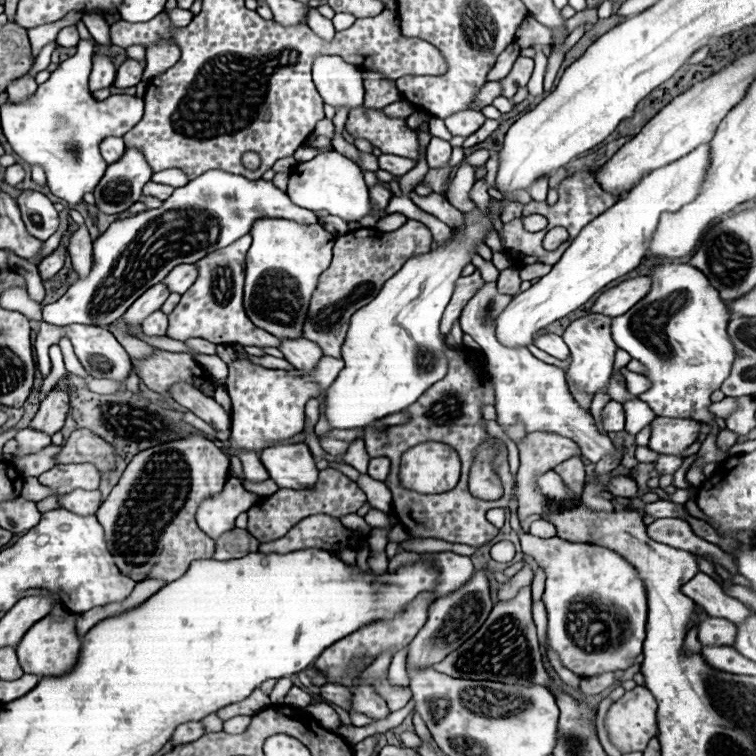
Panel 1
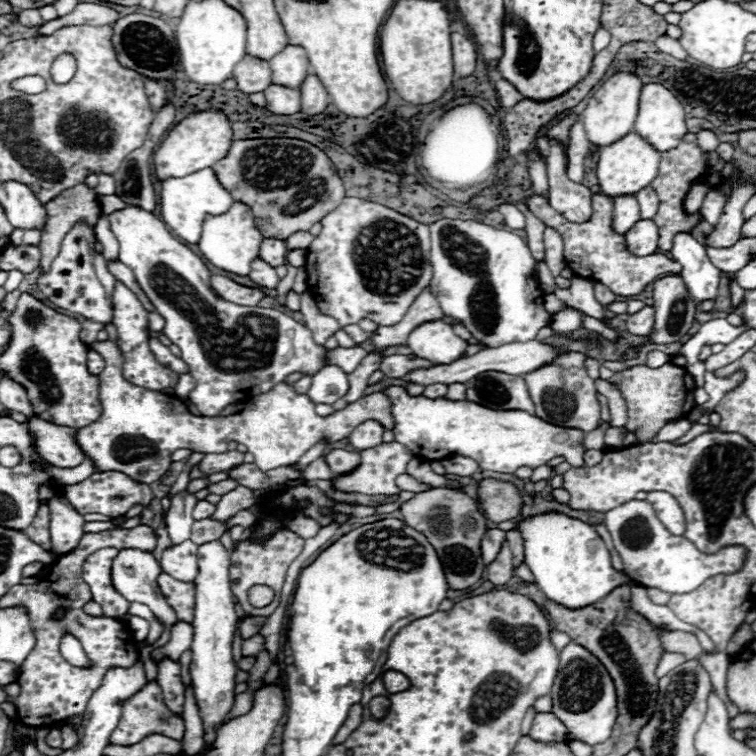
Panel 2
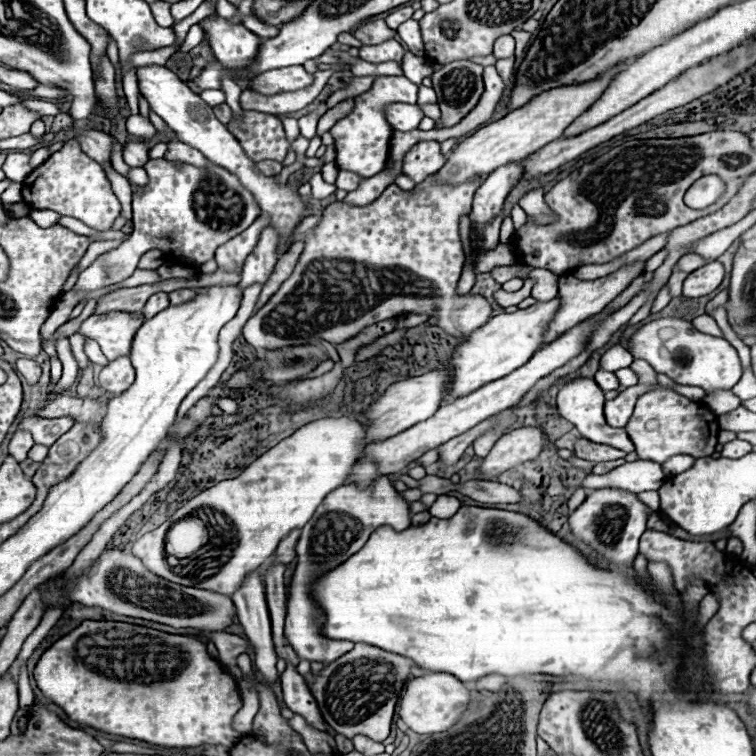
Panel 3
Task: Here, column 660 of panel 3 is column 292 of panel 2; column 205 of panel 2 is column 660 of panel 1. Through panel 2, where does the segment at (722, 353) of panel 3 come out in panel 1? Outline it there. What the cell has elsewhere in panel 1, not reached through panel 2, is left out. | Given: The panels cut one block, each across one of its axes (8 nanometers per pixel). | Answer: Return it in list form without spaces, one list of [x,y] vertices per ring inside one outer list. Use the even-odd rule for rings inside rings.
[[[658,264],[650,268],[648,276],[652,280],[650,292],[626,314],[612,320],[612,338],[618,348],[646,366],[652,388],[638,398],[646,402],[656,416],[692,418],[714,426],[686,472],[686,480],[700,486],[706,480],[702,468],[726,460],[724,452],[716,446],[718,428],[708,406],[712,404],[710,394],[720,388],[734,364],[734,348],[726,334],[730,314],[726,314],[726,304],[718,290],[690,264]]]

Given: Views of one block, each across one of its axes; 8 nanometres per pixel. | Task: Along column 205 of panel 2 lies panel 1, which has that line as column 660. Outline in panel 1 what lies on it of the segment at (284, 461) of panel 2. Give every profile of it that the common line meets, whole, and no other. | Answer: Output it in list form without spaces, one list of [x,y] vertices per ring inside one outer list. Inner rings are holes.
[[[654,418],[650,424],[650,444],[648,448],[658,454],[680,456],[690,444],[694,444],[700,436],[700,422],[686,418]]]

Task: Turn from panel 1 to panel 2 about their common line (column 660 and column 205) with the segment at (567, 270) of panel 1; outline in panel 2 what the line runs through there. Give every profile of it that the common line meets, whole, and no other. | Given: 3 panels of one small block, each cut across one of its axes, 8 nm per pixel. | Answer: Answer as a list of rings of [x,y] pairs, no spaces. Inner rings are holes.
[[[212,168],[198,170],[186,178],[170,178],[162,182],[162,192],[160,192],[160,216],[162,222],[176,234],[178,238],[198,244],[200,232],[202,232],[202,220],[206,214],[224,214],[232,206],[232,196],[230,192],[218,182],[216,174]]]

